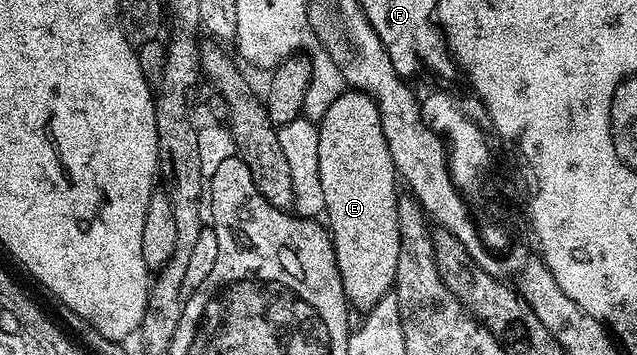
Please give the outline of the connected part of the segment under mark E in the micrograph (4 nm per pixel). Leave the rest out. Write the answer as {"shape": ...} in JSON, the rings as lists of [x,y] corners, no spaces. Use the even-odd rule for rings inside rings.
{"shape":[[[344,91],[338,96],[336,103],[332,103],[332,107],[328,107],[328,111],[324,111],[321,121],[317,122],[317,127],[318,142],[320,143],[320,187],[324,191],[324,207],[326,208],[324,217],[328,222],[330,235],[334,239],[336,263],[340,267],[340,279],[344,283],[347,302],[355,310],[358,308],[362,309],[361,311],[369,311],[376,307],[376,303],[380,303],[380,299],[384,299],[386,293],[393,290],[396,279],[396,262],[400,259],[400,223],[396,223],[396,207],[400,196],[397,185],[400,185],[400,181],[394,172],[392,151],[388,151],[388,139],[384,139],[384,127],[380,127],[380,111],[376,107],[376,103],[366,93]]]}

